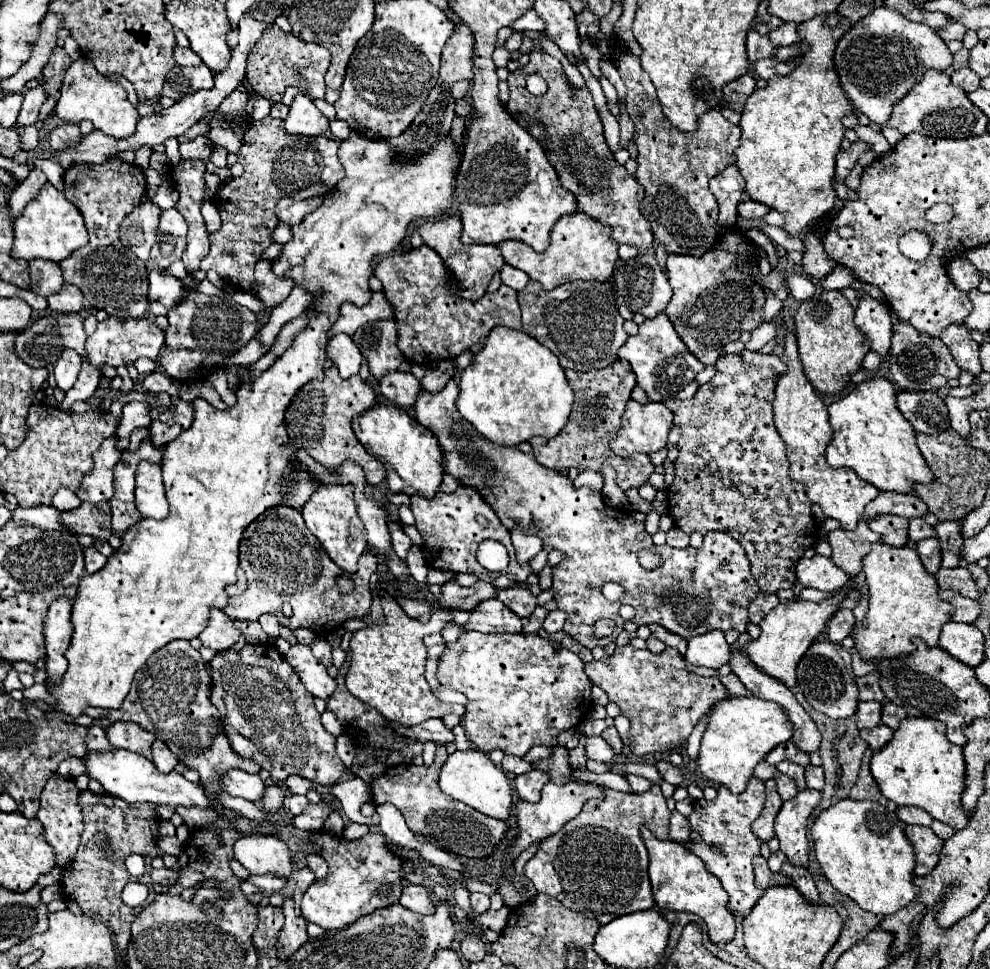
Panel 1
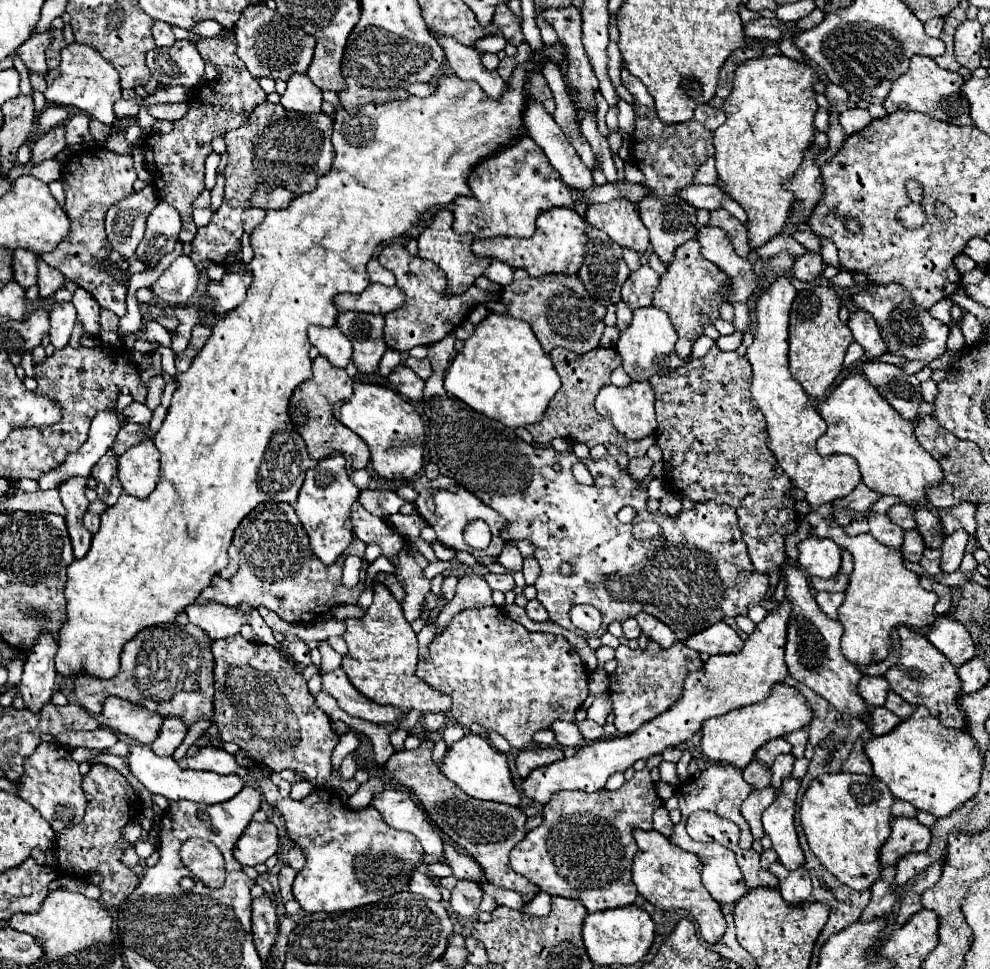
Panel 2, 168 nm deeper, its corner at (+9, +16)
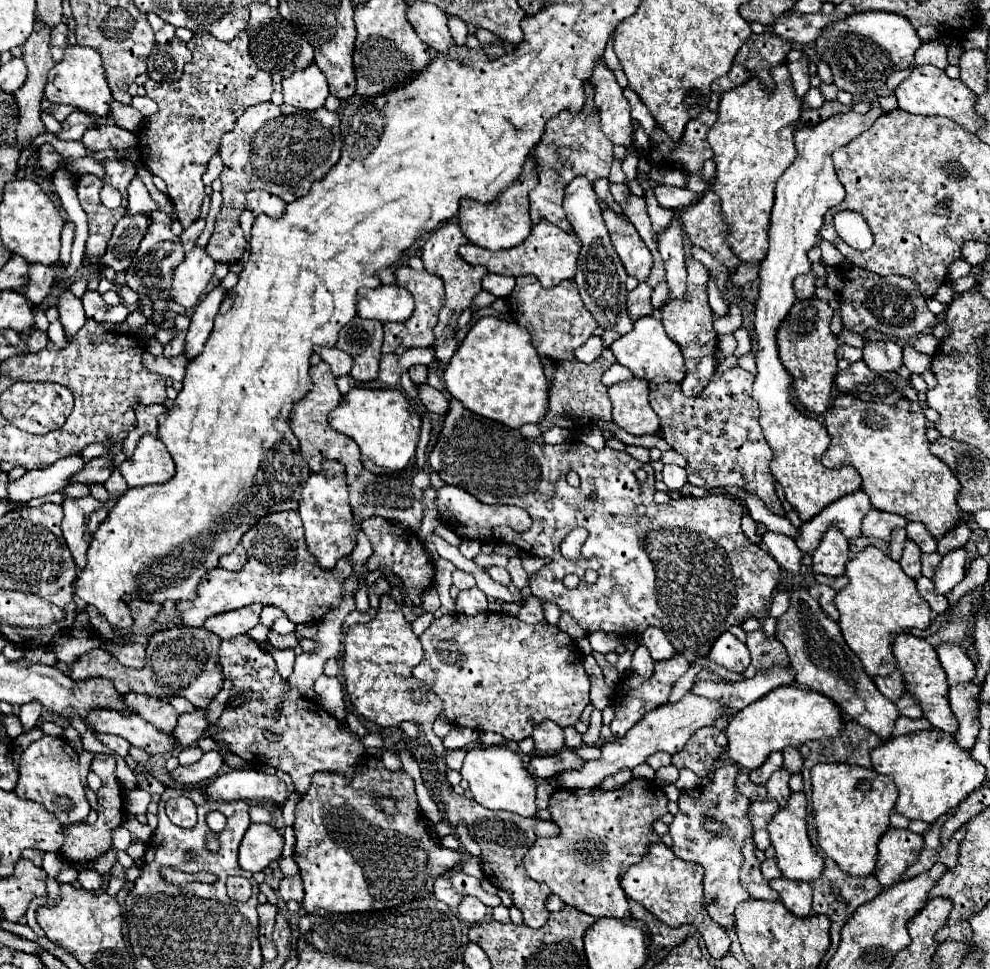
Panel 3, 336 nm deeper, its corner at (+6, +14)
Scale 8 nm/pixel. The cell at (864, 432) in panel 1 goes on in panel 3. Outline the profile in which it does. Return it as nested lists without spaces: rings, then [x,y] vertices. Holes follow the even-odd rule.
[[[839,394],[833,400],[833,406],[829,408],[825,416],[825,428],[831,436],[831,446],[825,450],[821,462],[827,468],[839,468],[845,464],[855,466],[863,478],[863,492],[869,496],[873,508],[895,512],[907,520],[923,522],[925,528],[935,538],[941,538],[963,516],[963,512],[955,504],[955,498],[961,486],[955,474],[945,466],[945,462],[941,462],[937,456],[929,452],[929,440],[925,436],[925,422],[927,420],[925,420],[921,404],[911,402],[911,400],[903,400],[901,408],[889,408],[885,404],[859,402],[857,398],[851,398],[851,394]]]

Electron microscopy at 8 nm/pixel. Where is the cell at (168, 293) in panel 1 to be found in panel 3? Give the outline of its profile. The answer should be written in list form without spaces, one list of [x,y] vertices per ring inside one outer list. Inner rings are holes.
[[[191,250],[185,260],[175,268],[171,280],[171,300],[183,308],[195,308],[211,282],[215,272],[215,262],[205,250]]]

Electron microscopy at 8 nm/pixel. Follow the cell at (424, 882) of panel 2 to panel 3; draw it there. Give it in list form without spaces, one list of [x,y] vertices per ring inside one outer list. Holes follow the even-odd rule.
[[[439,876],[439,878],[435,880],[435,884],[433,884],[433,898],[445,902],[449,908],[457,908],[457,904],[461,902],[463,896],[457,894],[457,892],[451,888],[449,880],[445,880],[445,878]]]

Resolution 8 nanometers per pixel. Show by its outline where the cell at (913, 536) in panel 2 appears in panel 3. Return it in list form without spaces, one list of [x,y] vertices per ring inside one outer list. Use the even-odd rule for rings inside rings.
[[[911,540],[905,542],[905,550],[903,550],[899,564],[901,564],[903,572],[909,574],[911,578],[921,576],[921,550],[919,550],[919,546],[915,546],[915,542],[911,542]]]

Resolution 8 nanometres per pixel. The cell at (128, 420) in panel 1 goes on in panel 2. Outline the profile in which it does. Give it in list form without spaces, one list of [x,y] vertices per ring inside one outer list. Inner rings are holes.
[[[98,412],[92,418],[90,434],[88,434],[88,440],[84,442],[84,446],[80,450],[68,454],[68,458],[62,462],[62,466],[52,468],[50,472],[40,476],[38,486],[42,490],[52,490],[74,476],[86,476],[88,478],[92,472],[92,466],[112,446],[118,430],[120,430],[118,412]]]

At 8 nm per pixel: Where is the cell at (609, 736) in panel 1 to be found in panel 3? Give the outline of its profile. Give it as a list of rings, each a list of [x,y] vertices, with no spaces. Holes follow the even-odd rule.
[[[565,728],[565,744],[567,748],[579,748],[583,746],[583,736],[575,728]]]

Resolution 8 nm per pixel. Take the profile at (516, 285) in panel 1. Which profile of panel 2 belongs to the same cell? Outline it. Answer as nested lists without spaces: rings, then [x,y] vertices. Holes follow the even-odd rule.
[[[492,260],[490,266],[484,270],[484,276],[500,286],[508,286],[512,282],[512,268],[500,260]]]

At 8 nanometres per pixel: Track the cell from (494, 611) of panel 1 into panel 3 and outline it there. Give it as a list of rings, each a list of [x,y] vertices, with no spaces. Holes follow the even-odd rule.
[[[469,588],[469,590],[459,592],[455,604],[457,604],[459,614],[475,616],[475,614],[487,610],[487,596],[479,588]]]

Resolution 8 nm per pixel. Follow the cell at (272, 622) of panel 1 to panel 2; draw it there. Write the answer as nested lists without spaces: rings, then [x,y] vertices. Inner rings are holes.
[[[260,606],[260,608],[258,608],[258,612],[260,612],[260,616],[266,620],[266,624],[268,624],[274,632],[282,632],[282,634],[286,634],[286,632],[292,632],[292,630],[294,630],[294,624],[284,622],[284,620],[282,620],[282,618],[278,618],[272,610],[268,610],[268,608]]]

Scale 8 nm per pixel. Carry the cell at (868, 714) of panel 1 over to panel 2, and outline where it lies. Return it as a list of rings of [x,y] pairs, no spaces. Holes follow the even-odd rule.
[[[862,676],[858,690],[870,706],[884,706],[888,696],[888,680],[884,676]]]

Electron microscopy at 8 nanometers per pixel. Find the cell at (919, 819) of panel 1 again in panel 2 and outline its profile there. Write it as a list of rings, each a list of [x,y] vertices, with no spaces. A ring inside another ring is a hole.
[[[894,800],[892,806],[892,816],[904,816],[904,818],[916,818],[916,808],[912,808],[912,804],[904,802],[904,800]]]

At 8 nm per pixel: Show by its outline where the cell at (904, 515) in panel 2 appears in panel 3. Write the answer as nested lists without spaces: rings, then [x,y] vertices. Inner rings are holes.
[[[871,510],[867,512],[867,516],[863,518],[863,534],[865,536],[877,536],[883,540],[891,538],[891,530],[893,528],[905,528],[909,520],[891,514],[891,512],[879,512],[879,510]]]

